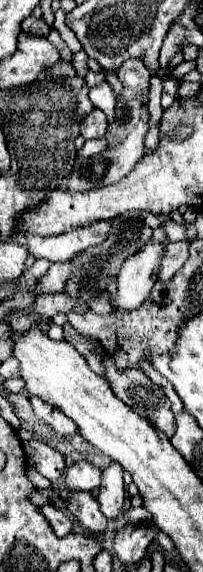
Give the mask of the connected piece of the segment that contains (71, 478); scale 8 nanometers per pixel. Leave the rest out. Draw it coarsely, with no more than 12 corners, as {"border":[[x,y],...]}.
{"border":[[86,460],[66,468],[70,490],[92,492],[100,486],[100,468]]}

